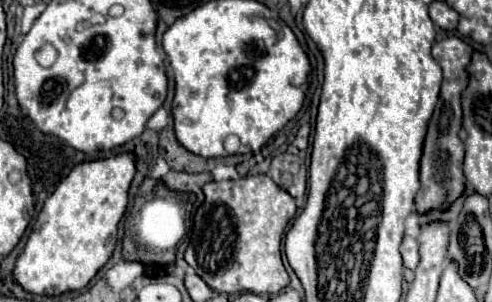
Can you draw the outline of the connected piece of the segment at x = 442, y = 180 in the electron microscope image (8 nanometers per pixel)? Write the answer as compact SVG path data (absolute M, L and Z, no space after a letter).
M447 37L433 45L433 57L443 69L443 85L437 107L433 117L427 125L427 135L423 141L423 155L419 165L419 181L421 187L415 195L415 211L419 215L429 211L445 211L449 209L465 191L465 175L463 175L463 159L465 159L465 145L459 139L459 129L463 125L461 115L461 93L467 89L469 73L467 65L473 59L473 45L465 43L459 37Z

